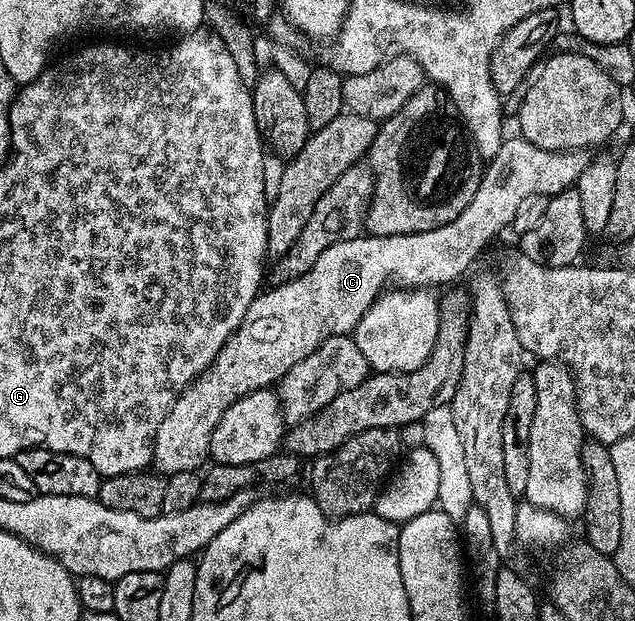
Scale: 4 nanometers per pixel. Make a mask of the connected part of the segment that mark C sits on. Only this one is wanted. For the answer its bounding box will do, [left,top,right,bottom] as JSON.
[153,137,592,476]

